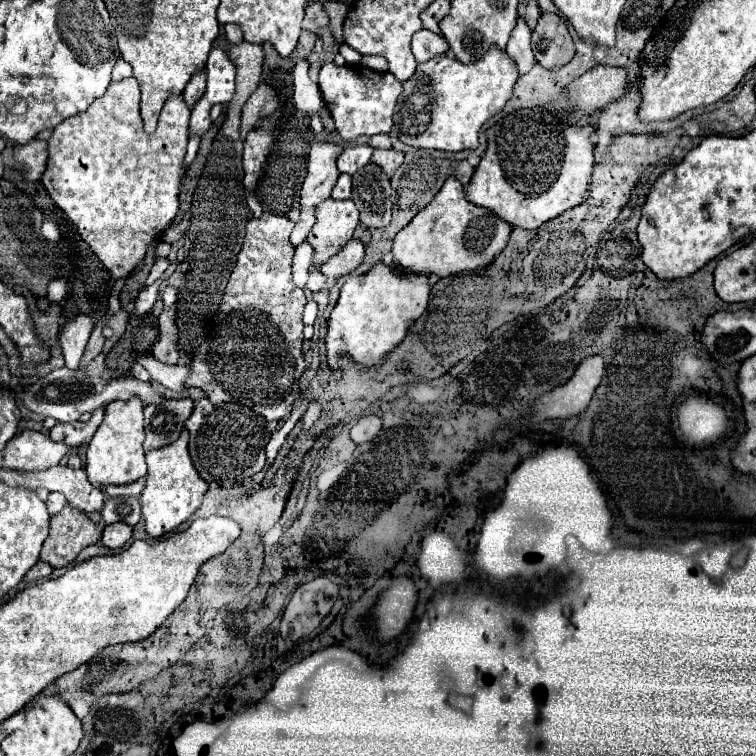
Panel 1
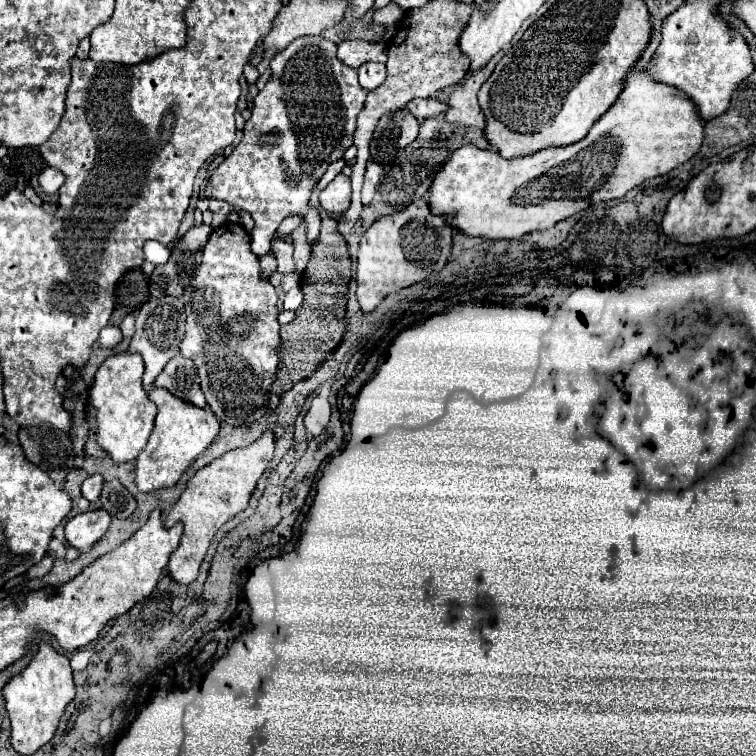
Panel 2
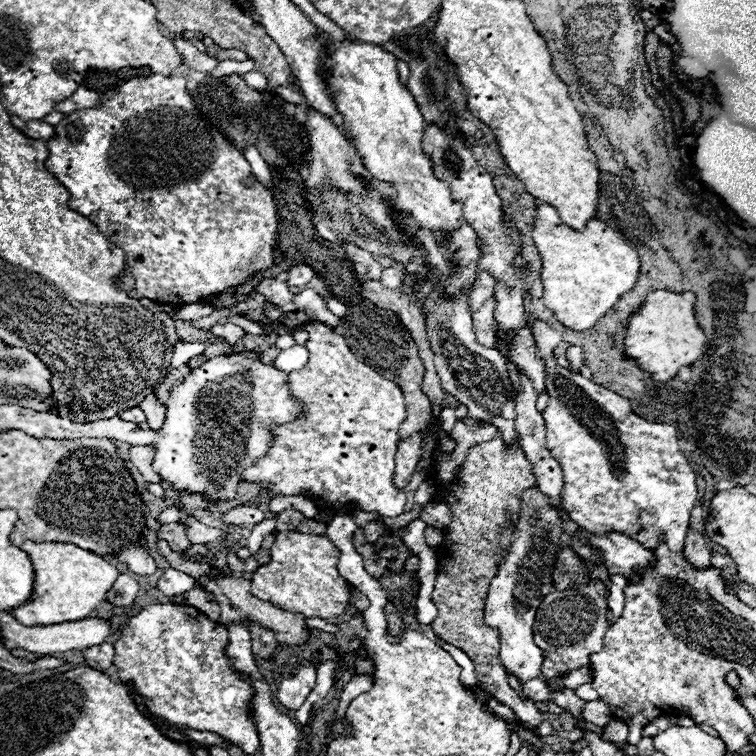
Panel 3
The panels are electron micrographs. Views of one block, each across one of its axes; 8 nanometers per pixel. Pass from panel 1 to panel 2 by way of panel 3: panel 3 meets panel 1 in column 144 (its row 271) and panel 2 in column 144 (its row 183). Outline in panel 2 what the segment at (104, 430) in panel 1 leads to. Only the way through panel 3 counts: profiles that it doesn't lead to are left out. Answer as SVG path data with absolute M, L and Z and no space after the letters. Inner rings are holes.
M120 352L108 356L94 376L90 388L90 404L98 420L98 444L112 456L114 462L130 462L144 448L156 418L156 404L148 398L142 386L144 362L140 354Z

